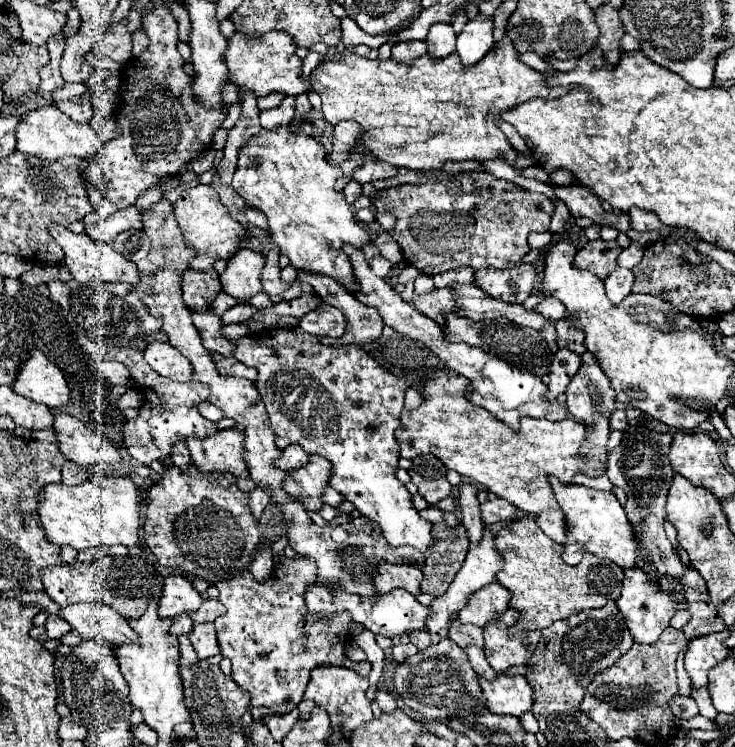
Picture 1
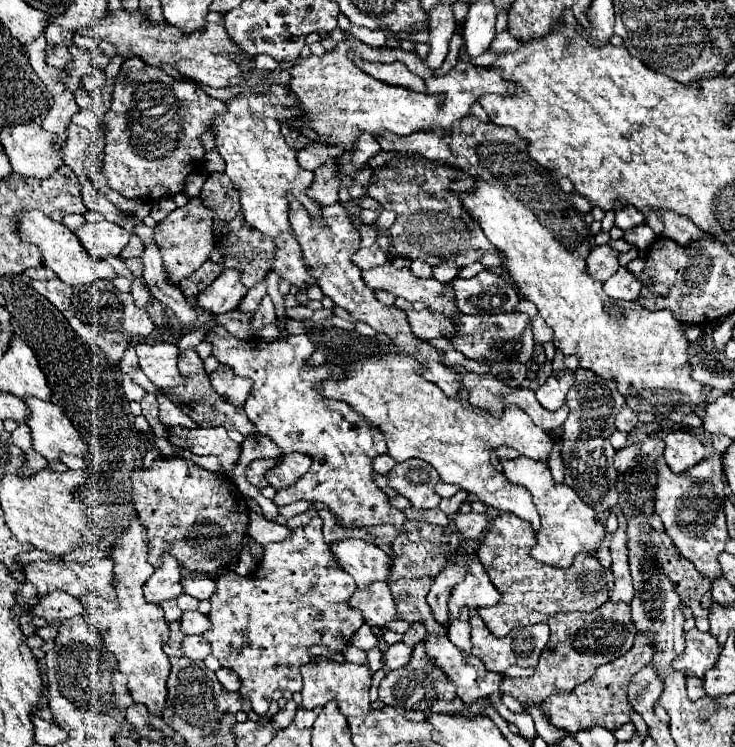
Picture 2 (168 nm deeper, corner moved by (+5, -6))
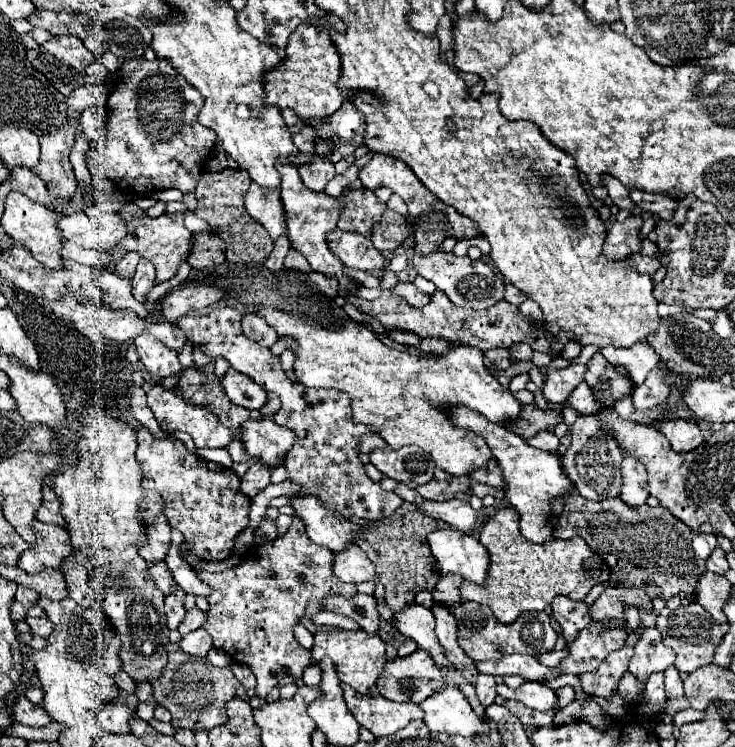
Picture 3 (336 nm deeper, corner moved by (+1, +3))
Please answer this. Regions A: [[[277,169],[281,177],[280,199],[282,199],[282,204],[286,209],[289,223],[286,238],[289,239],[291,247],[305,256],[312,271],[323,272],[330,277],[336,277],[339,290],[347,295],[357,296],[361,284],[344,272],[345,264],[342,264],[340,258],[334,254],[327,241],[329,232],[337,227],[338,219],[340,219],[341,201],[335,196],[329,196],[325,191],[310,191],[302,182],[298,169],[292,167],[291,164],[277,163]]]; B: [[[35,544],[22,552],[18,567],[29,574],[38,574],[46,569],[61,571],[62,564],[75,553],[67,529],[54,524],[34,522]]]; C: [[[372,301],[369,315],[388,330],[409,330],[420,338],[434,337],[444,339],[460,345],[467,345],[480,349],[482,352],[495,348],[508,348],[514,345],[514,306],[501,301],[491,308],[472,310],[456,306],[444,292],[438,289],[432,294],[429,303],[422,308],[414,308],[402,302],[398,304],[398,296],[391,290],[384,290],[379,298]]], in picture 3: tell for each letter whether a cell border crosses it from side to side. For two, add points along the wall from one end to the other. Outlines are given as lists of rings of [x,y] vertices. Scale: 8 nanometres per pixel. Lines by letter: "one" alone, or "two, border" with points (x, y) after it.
A: one
B: one
C: one

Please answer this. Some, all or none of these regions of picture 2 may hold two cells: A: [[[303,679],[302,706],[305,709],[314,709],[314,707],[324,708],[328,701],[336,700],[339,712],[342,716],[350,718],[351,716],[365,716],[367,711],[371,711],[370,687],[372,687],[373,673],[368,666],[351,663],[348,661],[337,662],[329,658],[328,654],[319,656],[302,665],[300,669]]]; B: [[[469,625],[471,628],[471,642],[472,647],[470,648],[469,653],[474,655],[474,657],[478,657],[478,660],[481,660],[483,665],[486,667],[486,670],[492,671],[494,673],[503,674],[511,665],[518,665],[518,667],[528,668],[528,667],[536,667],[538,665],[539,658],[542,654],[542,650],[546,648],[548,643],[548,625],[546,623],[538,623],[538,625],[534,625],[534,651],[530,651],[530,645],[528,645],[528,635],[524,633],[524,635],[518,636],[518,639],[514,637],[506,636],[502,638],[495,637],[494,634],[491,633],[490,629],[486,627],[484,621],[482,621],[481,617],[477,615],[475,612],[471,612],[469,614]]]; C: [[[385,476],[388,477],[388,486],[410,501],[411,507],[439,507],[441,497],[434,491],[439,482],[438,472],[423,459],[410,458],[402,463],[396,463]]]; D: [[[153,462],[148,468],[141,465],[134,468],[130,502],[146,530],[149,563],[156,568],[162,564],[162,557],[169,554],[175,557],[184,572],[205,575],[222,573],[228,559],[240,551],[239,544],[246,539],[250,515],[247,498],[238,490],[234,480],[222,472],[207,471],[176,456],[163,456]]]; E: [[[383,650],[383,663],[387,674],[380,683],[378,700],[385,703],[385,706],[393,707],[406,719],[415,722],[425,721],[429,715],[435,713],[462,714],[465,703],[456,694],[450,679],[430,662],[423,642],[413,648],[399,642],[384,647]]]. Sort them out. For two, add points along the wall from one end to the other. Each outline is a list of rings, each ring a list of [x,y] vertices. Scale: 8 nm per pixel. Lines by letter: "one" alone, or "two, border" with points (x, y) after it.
A: one
B: one
C: one
D: one
E: two, border (413, 648), (409, 661), (404, 666), (386, 671)

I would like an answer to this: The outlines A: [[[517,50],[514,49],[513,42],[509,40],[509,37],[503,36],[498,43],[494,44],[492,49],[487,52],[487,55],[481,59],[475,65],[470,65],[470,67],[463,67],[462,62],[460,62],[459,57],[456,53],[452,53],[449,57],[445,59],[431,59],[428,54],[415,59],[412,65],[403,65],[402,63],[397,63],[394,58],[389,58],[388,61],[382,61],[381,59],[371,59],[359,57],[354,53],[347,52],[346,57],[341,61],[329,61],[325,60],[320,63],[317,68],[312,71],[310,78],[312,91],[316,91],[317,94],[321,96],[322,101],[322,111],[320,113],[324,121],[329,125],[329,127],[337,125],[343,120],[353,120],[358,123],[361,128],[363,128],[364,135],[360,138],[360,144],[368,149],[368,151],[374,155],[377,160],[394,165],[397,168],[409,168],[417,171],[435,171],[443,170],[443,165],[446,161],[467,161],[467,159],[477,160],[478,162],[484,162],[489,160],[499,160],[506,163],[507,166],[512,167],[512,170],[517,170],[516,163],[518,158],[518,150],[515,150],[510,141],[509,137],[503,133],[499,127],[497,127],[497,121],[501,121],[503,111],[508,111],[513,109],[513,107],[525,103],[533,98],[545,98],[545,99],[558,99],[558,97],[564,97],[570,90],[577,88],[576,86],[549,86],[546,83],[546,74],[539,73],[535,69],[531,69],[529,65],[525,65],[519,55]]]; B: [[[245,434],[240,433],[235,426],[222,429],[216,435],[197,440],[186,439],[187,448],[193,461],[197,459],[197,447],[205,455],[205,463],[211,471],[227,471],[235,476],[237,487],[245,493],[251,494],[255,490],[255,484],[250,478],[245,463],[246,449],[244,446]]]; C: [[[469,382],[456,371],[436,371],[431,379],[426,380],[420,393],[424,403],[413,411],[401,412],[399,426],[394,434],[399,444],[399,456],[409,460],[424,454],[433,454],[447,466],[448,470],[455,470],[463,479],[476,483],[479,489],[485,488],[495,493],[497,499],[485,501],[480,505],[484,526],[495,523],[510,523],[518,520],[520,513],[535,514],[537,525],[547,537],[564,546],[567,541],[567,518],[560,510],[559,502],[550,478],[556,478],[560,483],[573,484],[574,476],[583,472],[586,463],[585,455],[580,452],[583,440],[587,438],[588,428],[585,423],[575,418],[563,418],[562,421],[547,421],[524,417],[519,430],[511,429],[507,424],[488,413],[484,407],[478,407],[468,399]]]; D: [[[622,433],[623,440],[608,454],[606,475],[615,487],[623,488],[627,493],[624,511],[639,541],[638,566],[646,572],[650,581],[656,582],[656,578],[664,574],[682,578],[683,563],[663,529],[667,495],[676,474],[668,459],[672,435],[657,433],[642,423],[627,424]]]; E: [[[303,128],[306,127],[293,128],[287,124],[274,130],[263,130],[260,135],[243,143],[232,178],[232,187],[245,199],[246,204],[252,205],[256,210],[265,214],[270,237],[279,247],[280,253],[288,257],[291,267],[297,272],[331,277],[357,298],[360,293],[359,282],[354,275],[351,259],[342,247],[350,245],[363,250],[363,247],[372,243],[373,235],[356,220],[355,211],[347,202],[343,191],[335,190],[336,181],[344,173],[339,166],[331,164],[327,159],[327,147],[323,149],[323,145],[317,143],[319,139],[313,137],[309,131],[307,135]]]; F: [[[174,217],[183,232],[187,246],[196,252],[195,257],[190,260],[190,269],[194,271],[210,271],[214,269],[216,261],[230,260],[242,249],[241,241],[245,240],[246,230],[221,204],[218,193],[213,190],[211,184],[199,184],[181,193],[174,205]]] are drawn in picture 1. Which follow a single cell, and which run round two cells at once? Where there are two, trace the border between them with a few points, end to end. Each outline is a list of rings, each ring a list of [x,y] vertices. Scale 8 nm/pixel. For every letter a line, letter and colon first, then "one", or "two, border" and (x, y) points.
A: one
B: one
C: two, border (497, 498), (504, 498), (512, 502), (520, 512)
D: one
E: one
F: one

